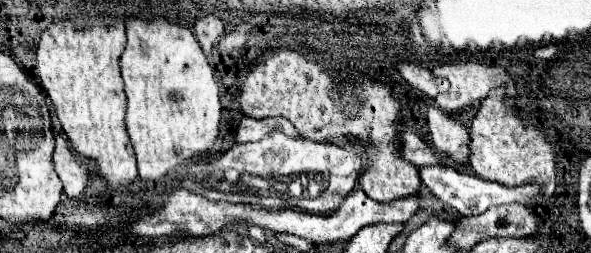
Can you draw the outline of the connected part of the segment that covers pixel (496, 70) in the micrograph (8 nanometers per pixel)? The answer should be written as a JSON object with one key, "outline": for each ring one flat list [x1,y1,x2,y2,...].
{"outline":[[446,62,432,68,434,76,450,82,450,92,444,98,436,98,436,104,446,112,460,112,474,100,482,100,496,86,506,86,508,96,516,94,514,82,502,66,482,62]]}

